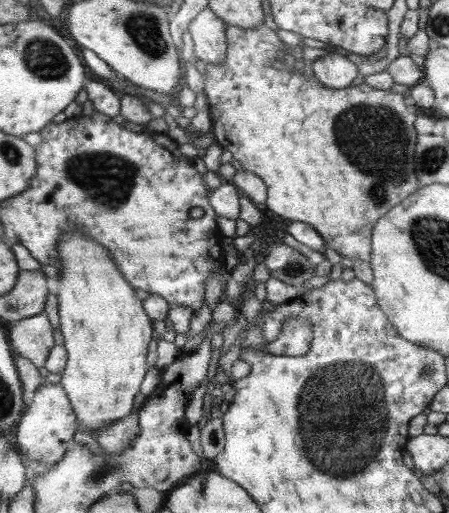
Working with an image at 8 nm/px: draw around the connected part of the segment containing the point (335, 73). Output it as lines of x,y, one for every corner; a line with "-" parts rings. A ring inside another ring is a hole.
331,52
316,58
312,70
318,81
332,89
349,87
352,80
360,76
359,67
354,62
345,56

